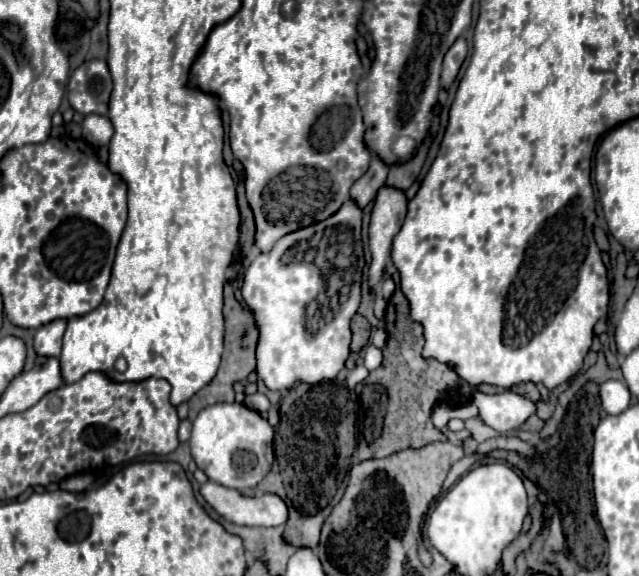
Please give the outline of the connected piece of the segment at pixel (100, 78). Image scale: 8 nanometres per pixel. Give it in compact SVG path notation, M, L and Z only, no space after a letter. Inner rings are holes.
M88 60L78 66L68 82L70 106L80 114L108 114L108 100L112 92L110 72L104 60Z

